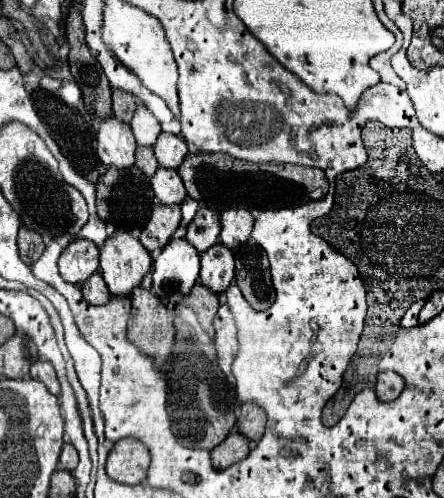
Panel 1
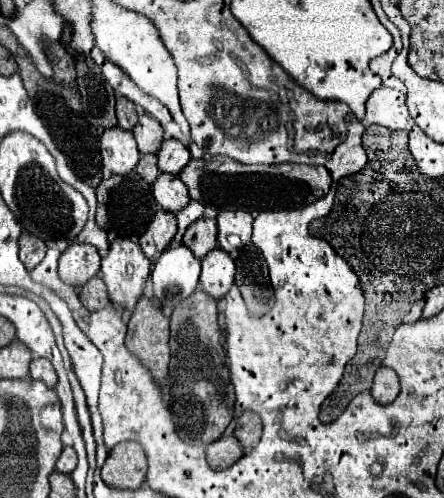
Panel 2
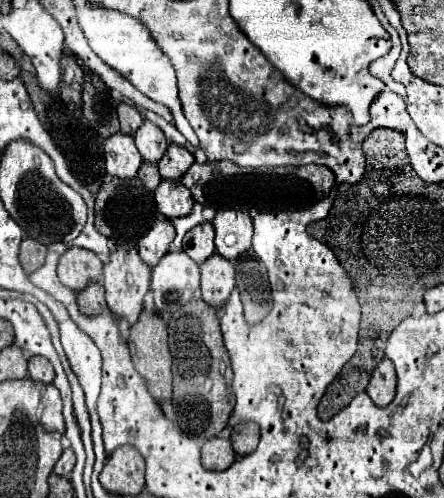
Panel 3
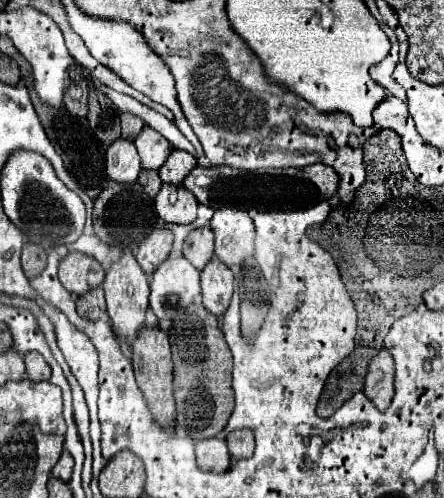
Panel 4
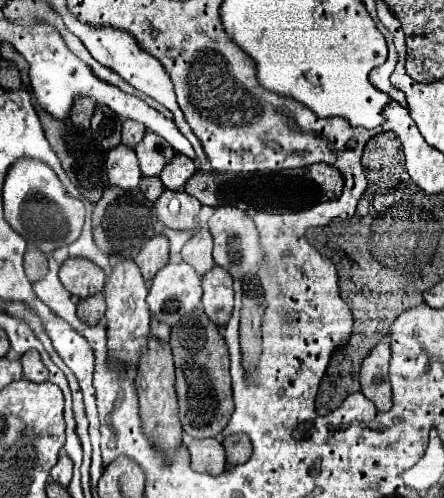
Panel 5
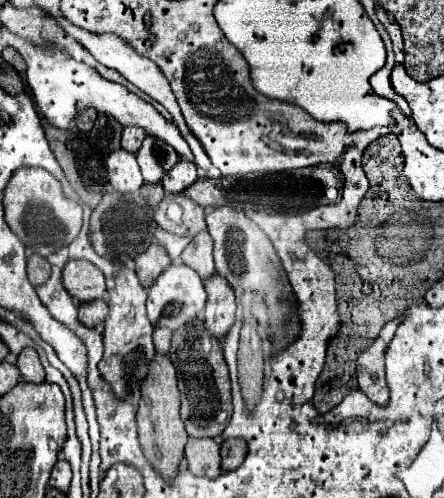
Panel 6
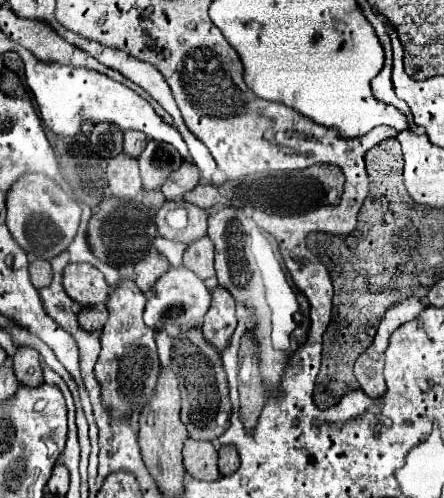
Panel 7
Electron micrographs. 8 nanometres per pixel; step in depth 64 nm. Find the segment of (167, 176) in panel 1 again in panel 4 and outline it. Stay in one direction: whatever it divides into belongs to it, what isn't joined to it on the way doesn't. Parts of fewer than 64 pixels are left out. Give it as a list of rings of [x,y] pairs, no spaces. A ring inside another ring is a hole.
[[[164,184],[154,198],[156,212],[166,224],[190,224],[196,220],[196,198],[184,186]],[[170,194],[176,194],[176,204],[170,204]]]

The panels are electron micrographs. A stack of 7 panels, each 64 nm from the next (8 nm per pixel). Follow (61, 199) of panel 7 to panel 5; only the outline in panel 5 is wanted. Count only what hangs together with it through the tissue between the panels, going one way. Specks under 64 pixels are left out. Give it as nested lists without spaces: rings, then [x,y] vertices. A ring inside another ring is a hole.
[[[38,160],[16,162],[4,182],[4,218],[28,242],[44,254],[72,244],[84,224],[84,204],[66,194],[58,176]],[[68,236],[68,244],[58,244]]]

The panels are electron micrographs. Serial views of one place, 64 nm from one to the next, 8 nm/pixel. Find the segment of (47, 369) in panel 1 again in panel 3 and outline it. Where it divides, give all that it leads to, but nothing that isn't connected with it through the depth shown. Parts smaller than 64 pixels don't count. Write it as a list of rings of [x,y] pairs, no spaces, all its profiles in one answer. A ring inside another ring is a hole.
[[[32,356],[28,360],[28,374],[36,382],[52,382],[54,380],[54,368],[44,356]]]

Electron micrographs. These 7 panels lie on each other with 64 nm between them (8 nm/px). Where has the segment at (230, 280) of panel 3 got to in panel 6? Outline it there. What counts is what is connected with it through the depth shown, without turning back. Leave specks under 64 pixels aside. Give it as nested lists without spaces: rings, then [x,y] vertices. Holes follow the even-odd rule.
[[[214,274],[206,282],[206,292],[208,292],[208,302],[204,310],[204,318],[206,318],[204,324],[210,334],[222,340],[234,324],[234,314],[236,314],[234,292],[228,286],[228,282],[218,274]]]

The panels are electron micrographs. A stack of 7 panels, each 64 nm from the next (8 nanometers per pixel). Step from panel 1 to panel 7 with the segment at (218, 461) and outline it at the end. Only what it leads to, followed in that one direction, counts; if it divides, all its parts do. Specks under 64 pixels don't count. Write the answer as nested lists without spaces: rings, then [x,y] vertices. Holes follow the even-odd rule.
[[[188,438],[184,444],[184,468],[186,472],[196,478],[196,480],[204,480],[204,482],[212,482],[218,480],[218,452],[212,446],[212,442],[198,442]]]

